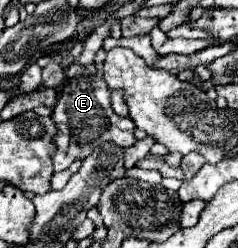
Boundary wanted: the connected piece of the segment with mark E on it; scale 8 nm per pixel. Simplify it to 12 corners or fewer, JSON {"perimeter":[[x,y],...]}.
{"perimeter":[[100,65],[66,71],[54,119],[54,171],[98,145],[136,143],[134,121],[112,109]]}

